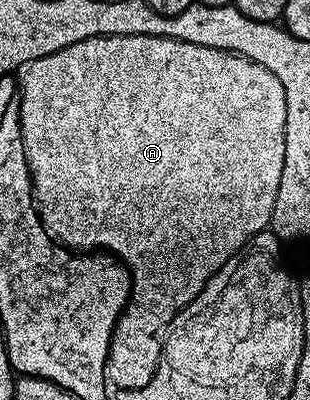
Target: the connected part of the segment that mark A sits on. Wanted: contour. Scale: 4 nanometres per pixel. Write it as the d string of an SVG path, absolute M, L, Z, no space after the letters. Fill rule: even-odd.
M97 36L96 38L84 38L84 42L72 42L72 46L64 46L64 50L56 50L56 54L50 54L47 60L38 59L37 62L32 61L20 66L17 80L22 149L26 155L26 164L30 168L30 186L34 194L34 209L38 216L44 218L48 238L52 238L54 243L60 243L72 250L93 251L100 258L120 262L127 271L127 289L130 292L130 301L126 303L126 309L116 322L114 329L117 332L130 332L130 336L138 336L138 332L142 332L142 324L163 324L166 329L169 328L170 323L174 320L174 315L182 308L188 307L197 298L200 290L204 290L204 286L222 269L228 262L228 258L232 258L242 251L258 232L267 231L270 216L274 212L276 190L280 190L280 174L284 174L284 146L286 145L284 86L280 86L280 78L276 78L276 74L272 74L272 70L264 70L264 66L243 56L237 56L235 52L212 50L212 46L196 46L192 42L180 42L176 38L168 38L167 36Z

